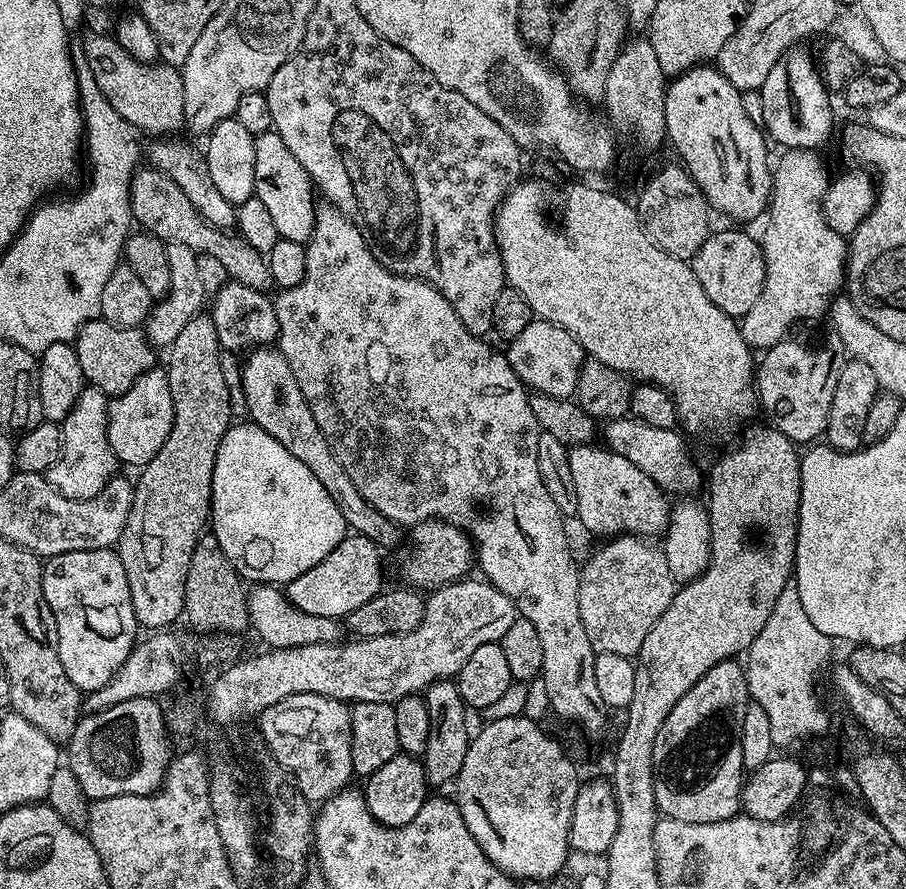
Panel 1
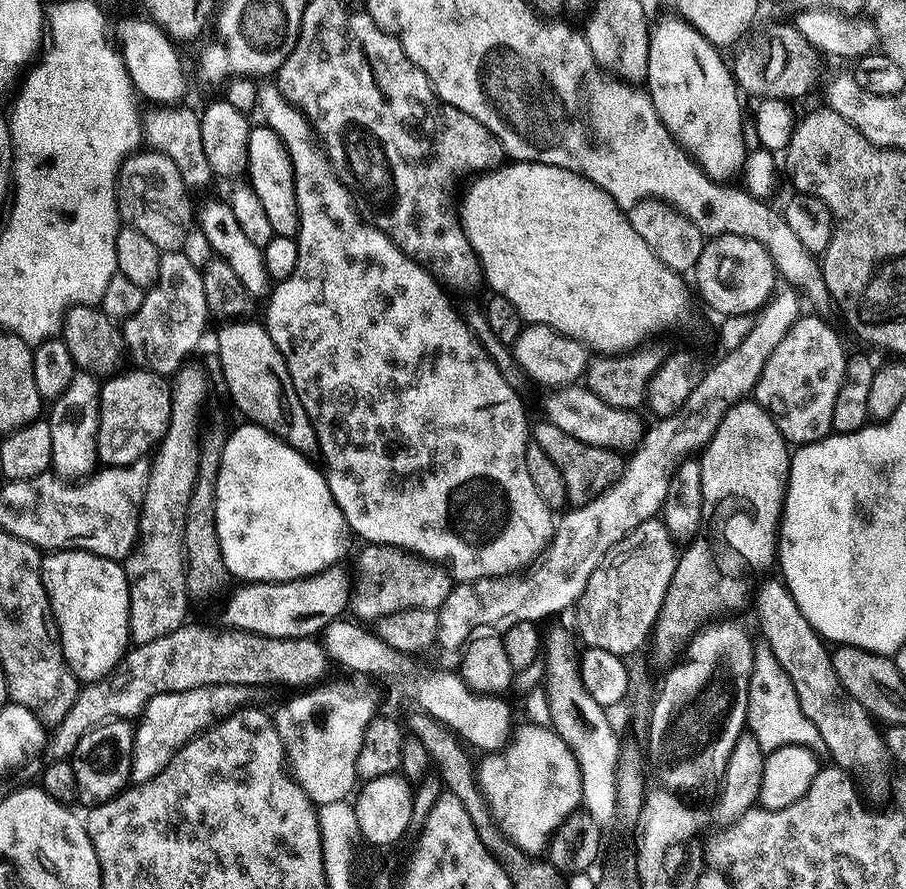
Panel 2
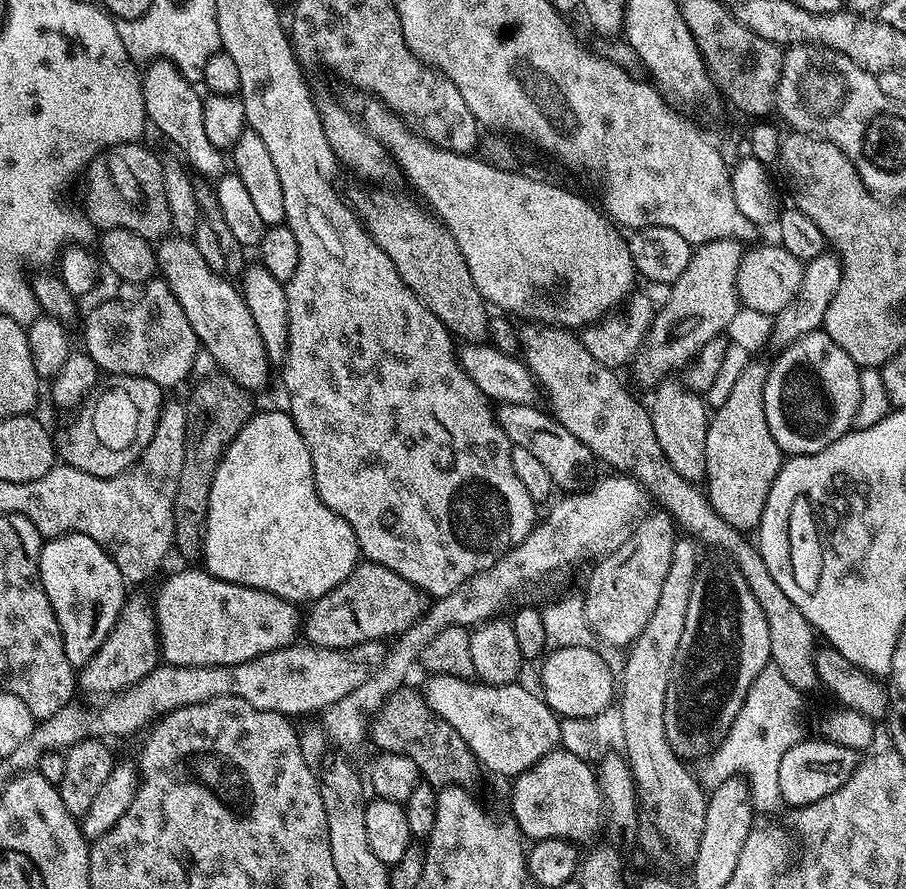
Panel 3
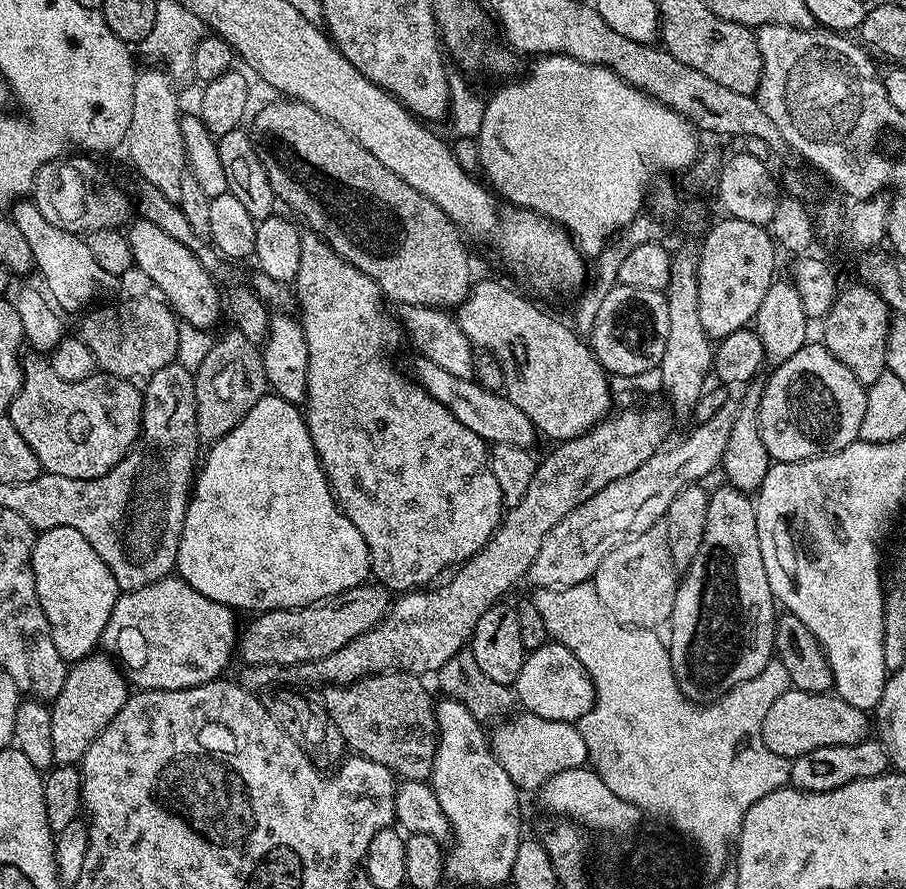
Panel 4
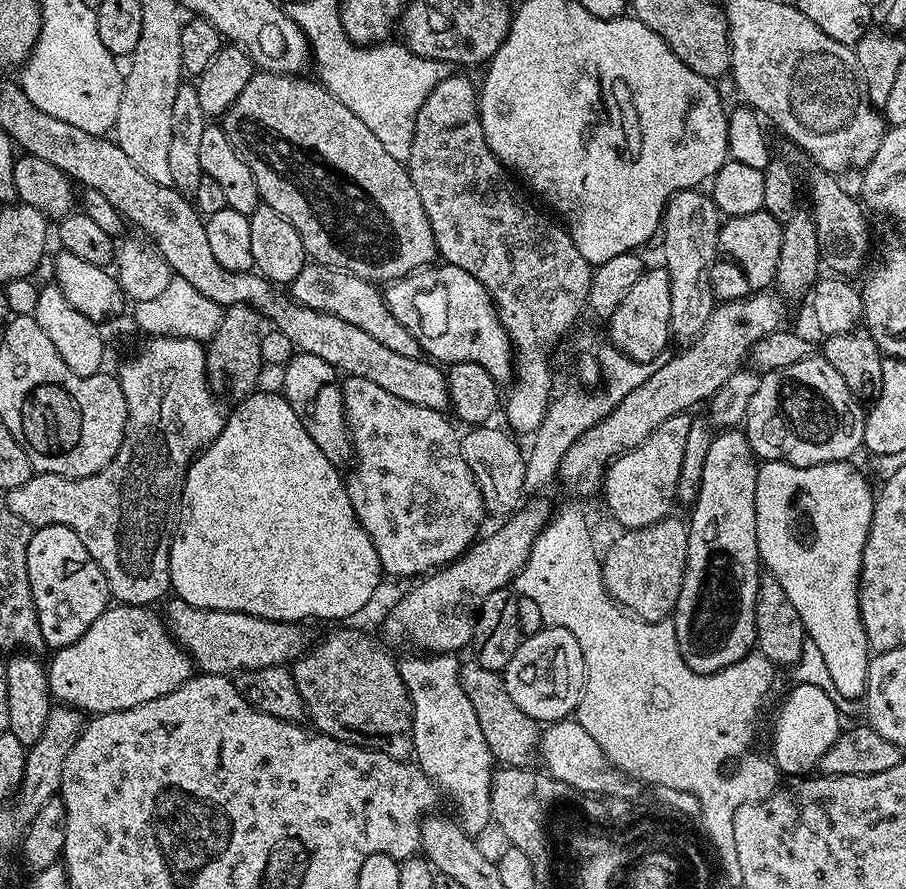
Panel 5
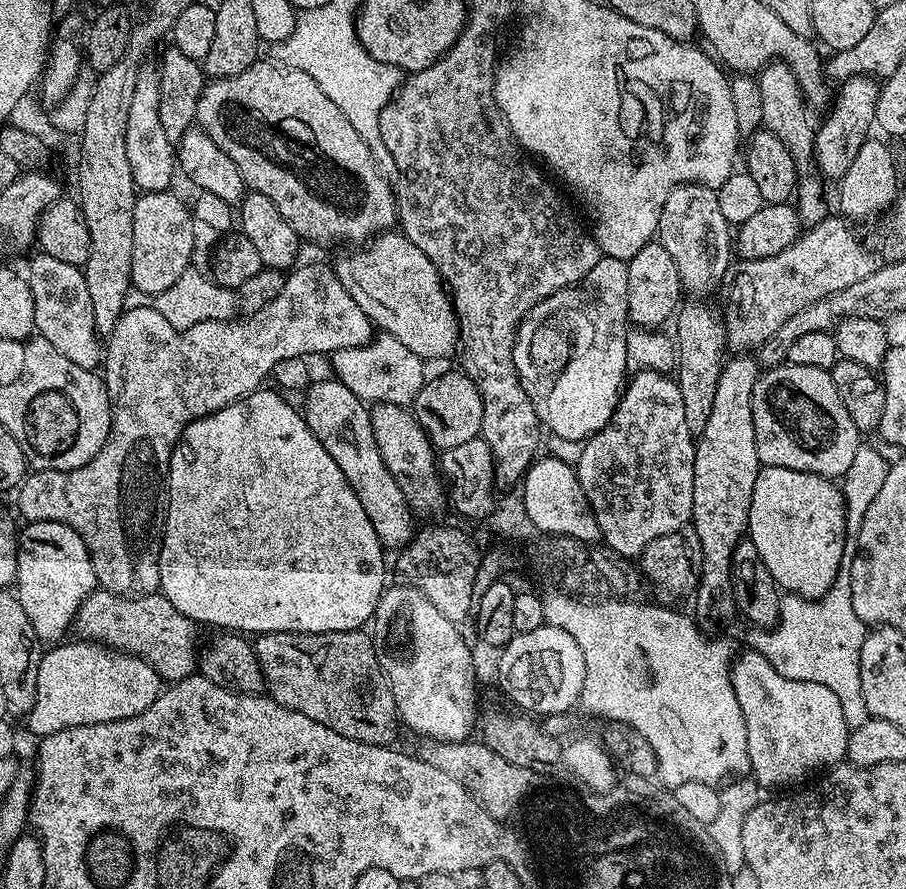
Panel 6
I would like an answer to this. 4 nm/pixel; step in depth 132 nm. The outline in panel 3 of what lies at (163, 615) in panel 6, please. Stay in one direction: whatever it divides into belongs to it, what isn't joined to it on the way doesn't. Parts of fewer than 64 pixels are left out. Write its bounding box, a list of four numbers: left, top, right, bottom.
[302,563,426,648]

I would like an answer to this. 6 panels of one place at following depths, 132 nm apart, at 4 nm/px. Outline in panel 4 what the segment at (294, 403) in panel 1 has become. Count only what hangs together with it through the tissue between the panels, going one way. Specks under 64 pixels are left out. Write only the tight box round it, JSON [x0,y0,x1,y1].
[126,218,222,330]

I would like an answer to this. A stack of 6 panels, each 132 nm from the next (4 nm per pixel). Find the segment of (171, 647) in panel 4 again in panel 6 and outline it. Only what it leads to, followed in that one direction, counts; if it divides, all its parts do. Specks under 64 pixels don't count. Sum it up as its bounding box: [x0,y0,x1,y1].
[26,638,162,738]

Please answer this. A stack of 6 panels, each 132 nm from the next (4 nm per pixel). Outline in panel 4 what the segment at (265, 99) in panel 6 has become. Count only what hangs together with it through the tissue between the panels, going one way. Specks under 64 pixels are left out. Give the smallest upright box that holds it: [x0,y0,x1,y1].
[250,98,474,310]

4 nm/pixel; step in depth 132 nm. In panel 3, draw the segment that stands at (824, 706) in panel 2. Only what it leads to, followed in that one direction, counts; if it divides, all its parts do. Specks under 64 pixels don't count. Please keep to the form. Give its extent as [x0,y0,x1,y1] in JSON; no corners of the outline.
[518,326,818,694]

